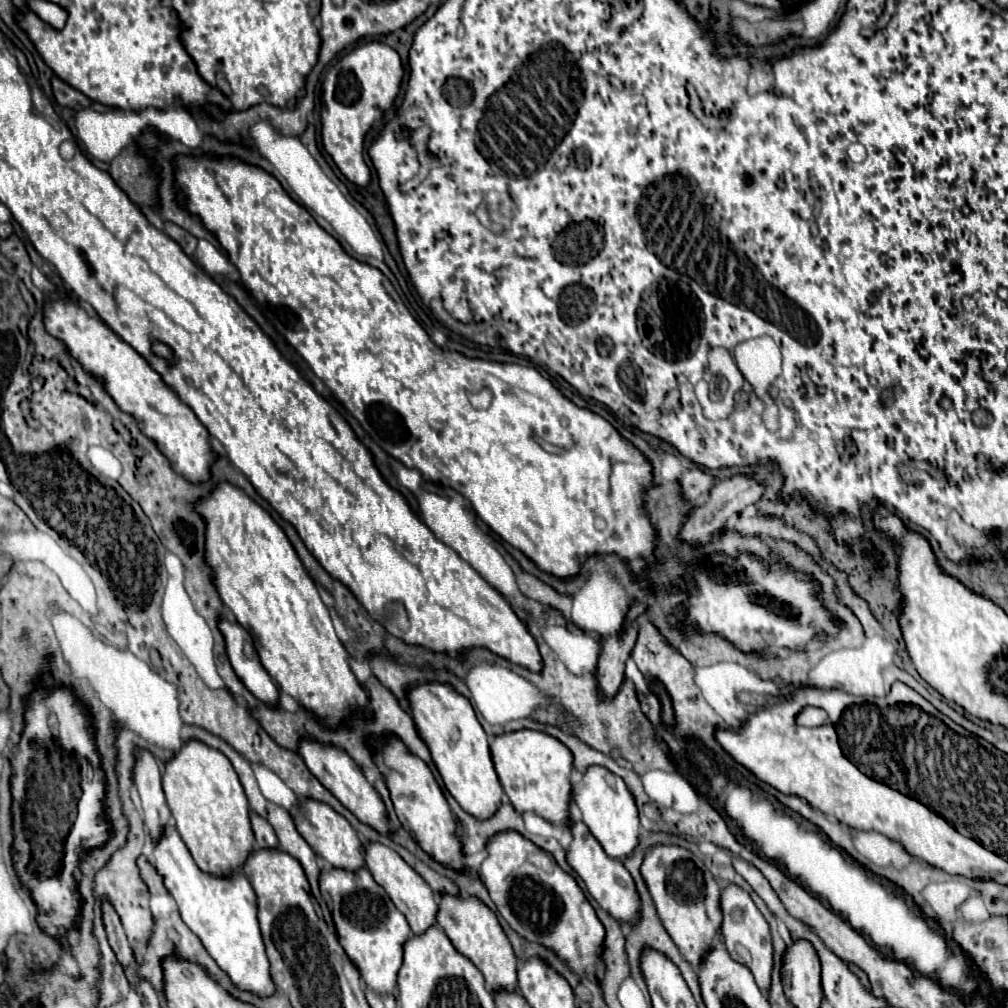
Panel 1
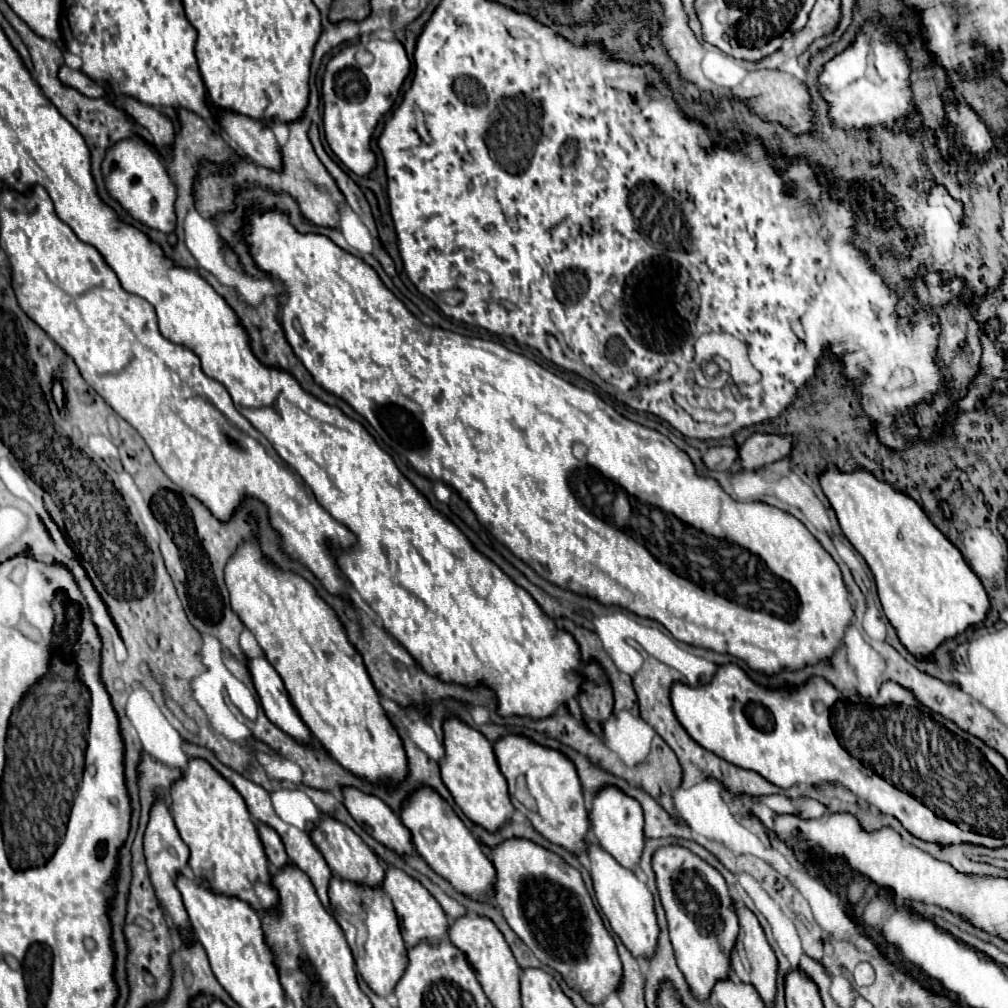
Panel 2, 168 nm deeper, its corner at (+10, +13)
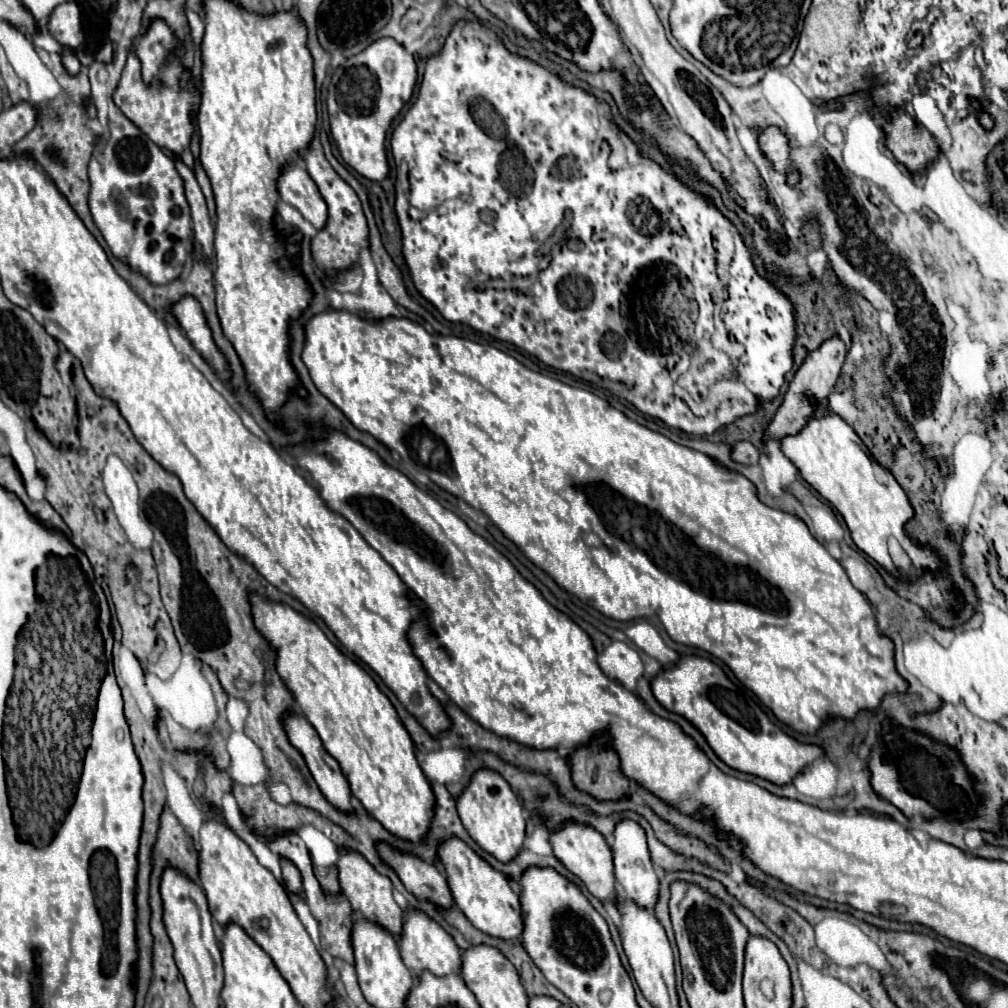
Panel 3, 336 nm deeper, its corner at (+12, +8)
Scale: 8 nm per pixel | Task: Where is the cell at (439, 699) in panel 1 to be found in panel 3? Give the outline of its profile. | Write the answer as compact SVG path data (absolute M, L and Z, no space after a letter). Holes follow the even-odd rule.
M486 766L476 770L470 784L456 798L456 808L464 828L480 848L484 848L488 854L492 854L500 862L508 862L514 858L514 854L522 846L528 816L518 796L514 794L512 786L498 772Z

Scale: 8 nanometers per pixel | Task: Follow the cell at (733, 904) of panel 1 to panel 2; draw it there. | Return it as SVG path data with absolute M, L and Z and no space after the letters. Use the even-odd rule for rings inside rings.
M738 909L738 919L740 919L740 935L738 935L738 943L734 947L734 955L732 955L732 969L742 983L750 983L758 991L760 999L768 1007L772 1007L774 999L776 999L778 959L776 959L770 943L766 941L766 935L764 935L756 915L750 909Z

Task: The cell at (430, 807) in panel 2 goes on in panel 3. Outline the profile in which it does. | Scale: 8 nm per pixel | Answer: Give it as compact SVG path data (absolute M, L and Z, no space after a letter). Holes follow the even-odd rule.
M452 836L452 840L440 842L436 856L438 856L436 864L442 866L446 872L446 882L454 898L454 904L464 912L464 916L478 930L490 936L498 936L504 940L518 940L522 934L520 902L518 902L518 894L510 888L506 876L502 872L496 872L466 842L456 840L456 836Z

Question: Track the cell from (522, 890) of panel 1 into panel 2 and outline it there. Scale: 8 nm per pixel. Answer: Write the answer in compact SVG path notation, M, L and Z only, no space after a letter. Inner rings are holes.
M510 839L510 843L494 847L490 851L490 857L498 873L498 881L494 885L496 905L502 909L502 915L506 917L512 931L530 947L540 963L558 971L568 987L580 993L590 1005L600 1005L610 993L618 993L618 987L622 983L622 963L616 951L616 943L608 929L604 931L602 917L590 899L582 875L556 853L546 851L536 843L526 843L526 839Z

